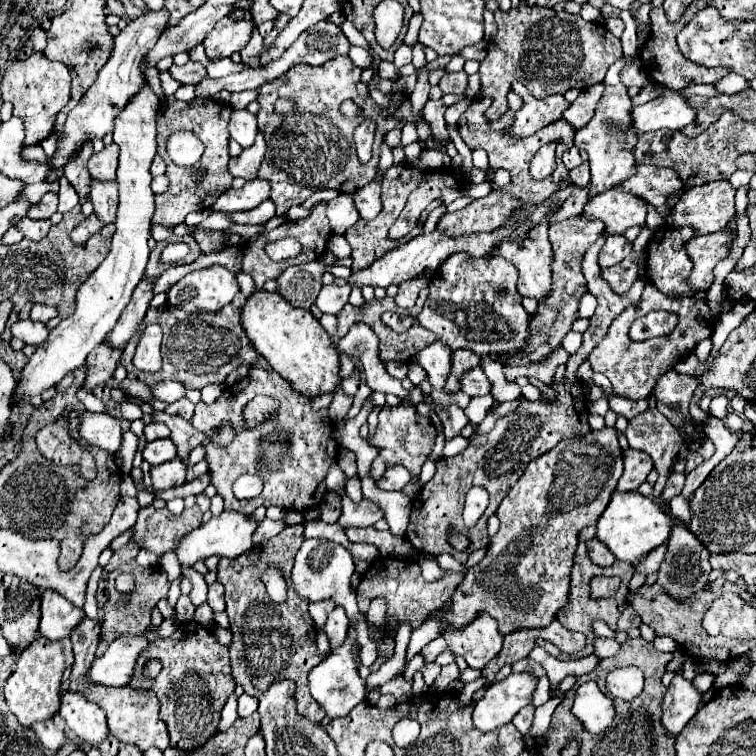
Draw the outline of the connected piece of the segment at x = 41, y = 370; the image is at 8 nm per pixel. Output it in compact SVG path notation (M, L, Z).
M146 85L132 103L120 113L114 125L114 143L120 147L118 163L118 185L120 185L120 207L116 217L116 233L112 237L110 251L100 267L78 287L76 311L66 321L60 321L48 335L48 339L36 349L28 365L22 371L22 381L16 387L14 397L40 395L44 389L60 383L64 375L86 363L86 355L106 339L116 325L122 309L128 305L134 287L142 281L148 263L148 237L150 219L154 215L154 193L150 189L152 175L150 163L156 155L156 111L158 97Z

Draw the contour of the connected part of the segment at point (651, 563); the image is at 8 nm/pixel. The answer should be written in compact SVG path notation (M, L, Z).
M658 547L656 551L652 551L652 555L646 555L644 557L644 563L640 563L640 567L634 567L638 573L644 573L644 575L648 575L648 573L652 573L652 571L658 571L658 567L660 567L660 563L664 561L664 555L666 555L666 547Z

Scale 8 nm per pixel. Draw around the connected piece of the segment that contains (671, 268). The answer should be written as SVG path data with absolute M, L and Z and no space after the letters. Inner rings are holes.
M660 225L658 231L652 235L648 247L646 247L646 277L648 281L658 287L666 297L686 297L686 295L694 295L696 289L688 287L686 279L692 273L692 259L688 255L688 251L684 249L684 245L696 237L694 227L670 227L670 225Z

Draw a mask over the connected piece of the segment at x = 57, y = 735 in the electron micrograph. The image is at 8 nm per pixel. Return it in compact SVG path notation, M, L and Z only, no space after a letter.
M48 719L46 723L36 723L36 727L32 727L32 729L34 729L38 741L40 741L46 749L50 749L54 755L62 749L62 745L64 745L64 741L66 741L64 731L56 729L56 725L54 725L50 719Z

